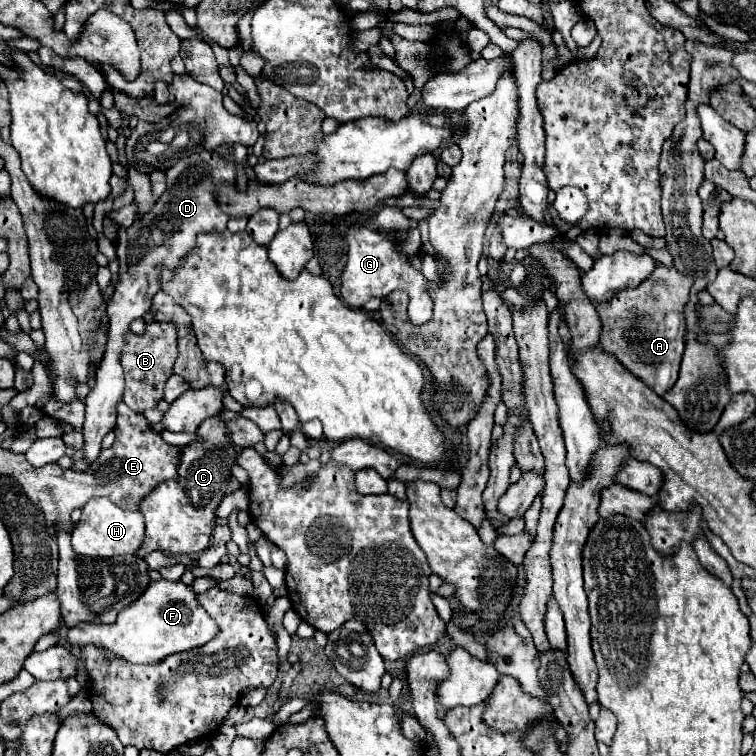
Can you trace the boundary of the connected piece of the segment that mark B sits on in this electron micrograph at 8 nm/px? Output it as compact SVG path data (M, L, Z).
M154 321L146 325L144 335L134 335L132 331L126 337L126 345L120 351L120 363L124 369L124 395L122 401L132 409L144 413L146 409L154 409L158 401L164 397L164 383L172 375L172 365L176 361L176 327L172 321Z

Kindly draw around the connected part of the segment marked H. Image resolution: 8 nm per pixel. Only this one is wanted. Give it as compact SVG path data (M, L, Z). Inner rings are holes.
M106 497L88 501L88 505L82 509L80 521L74 525L72 531L72 547L78 555L92 557L92 559L104 559L114 555L128 555L136 553L144 539L144 517L140 511L126 511L116 507Z

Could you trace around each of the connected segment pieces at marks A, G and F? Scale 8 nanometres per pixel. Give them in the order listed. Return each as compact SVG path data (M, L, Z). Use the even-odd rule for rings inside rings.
M658 263L652 275L638 287L624 289L606 303L592 301L596 311L600 311L602 349L614 353L630 373L642 379L658 395L664 395L678 379L686 335L684 305L688 303L690 287L690 275L680 275L674 267Z
M360 227L348 231L348 245L350 245L348 263L342 273L342 297L350 307L362 309L368 299L386 297L394 289L402 289L410 295L408 315L414 325L424 325L432 317L432 299L428 295L428 281L420 271L416 271L410 265L406 255L398 253L394 241L380 237L376 231L368 227Z
M152 581L148 589L140 595L136 603L126 607L114 625L94 625L94 623L80 623L68 631L68 641L72 645L98 645L110 649L114 655L130 661L130 663L156 663L172 653L196 649L206 645L220 633L220 627L212 617L200 607L196 601L196 593L192 587L184 585L182 581Z

